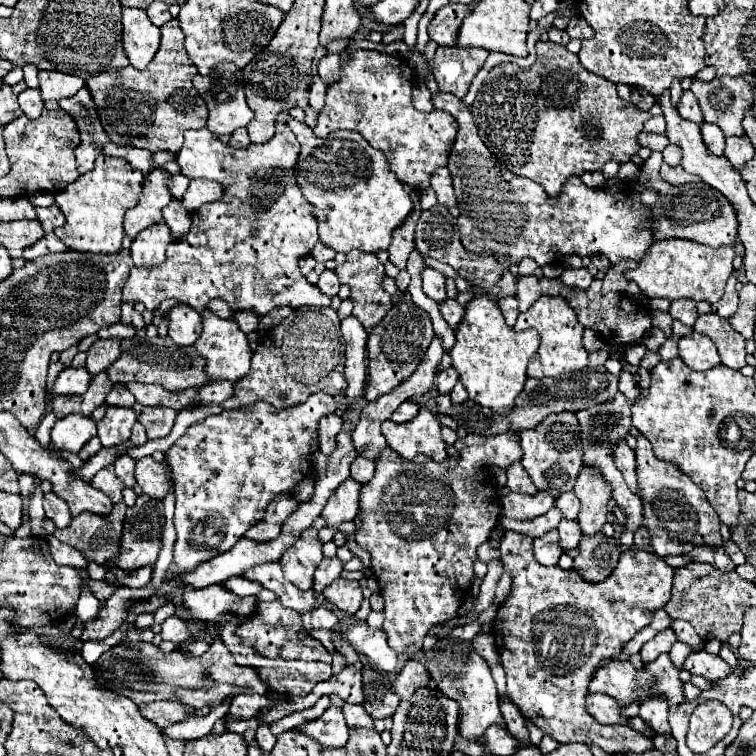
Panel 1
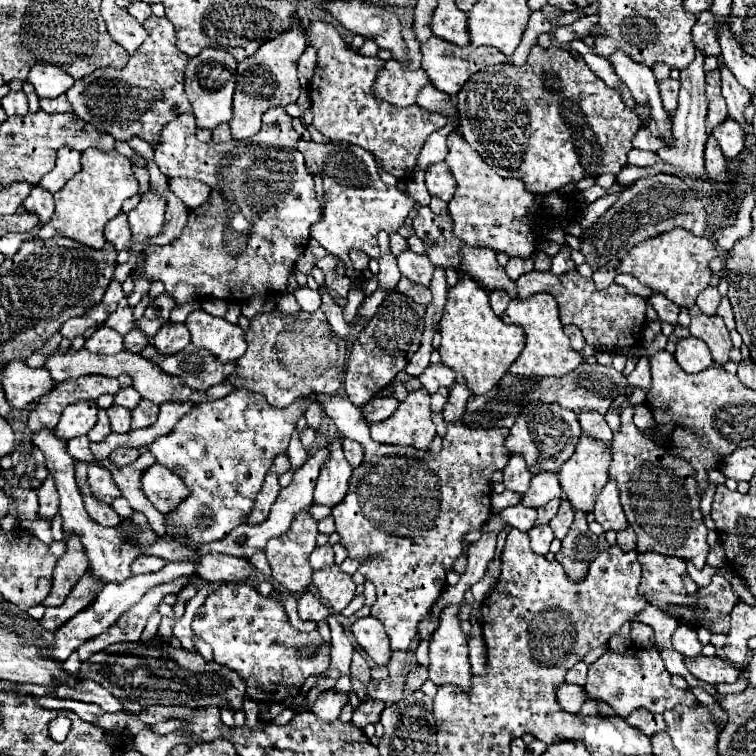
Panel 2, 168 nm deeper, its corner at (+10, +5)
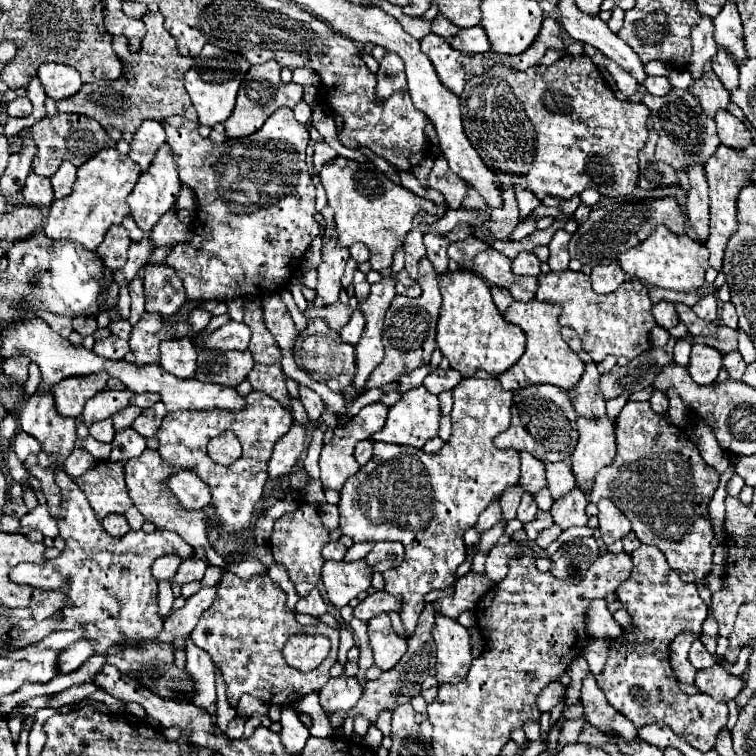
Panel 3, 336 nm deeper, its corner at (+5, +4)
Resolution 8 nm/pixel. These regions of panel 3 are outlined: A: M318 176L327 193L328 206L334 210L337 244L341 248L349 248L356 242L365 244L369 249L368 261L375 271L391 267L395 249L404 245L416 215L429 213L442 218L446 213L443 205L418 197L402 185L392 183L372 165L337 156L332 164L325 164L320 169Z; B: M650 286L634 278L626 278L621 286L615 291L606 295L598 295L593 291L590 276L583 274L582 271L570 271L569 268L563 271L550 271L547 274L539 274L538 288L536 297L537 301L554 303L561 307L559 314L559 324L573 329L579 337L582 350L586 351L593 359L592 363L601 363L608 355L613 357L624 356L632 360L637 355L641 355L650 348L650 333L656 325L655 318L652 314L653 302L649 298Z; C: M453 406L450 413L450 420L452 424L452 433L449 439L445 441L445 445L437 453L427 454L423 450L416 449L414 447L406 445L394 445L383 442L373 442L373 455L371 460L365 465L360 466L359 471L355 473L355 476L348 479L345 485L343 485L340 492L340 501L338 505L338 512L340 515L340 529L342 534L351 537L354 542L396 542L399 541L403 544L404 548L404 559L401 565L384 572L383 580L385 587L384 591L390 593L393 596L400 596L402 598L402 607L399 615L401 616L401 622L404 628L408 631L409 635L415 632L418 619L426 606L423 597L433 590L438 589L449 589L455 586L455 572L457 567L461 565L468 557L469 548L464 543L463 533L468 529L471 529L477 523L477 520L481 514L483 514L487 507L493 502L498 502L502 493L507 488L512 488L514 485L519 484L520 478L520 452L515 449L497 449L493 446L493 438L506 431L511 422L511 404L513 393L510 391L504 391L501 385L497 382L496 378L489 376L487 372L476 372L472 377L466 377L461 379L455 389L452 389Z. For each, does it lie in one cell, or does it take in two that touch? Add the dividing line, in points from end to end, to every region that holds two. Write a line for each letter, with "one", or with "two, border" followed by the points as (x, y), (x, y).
A: one
B: one
C: one

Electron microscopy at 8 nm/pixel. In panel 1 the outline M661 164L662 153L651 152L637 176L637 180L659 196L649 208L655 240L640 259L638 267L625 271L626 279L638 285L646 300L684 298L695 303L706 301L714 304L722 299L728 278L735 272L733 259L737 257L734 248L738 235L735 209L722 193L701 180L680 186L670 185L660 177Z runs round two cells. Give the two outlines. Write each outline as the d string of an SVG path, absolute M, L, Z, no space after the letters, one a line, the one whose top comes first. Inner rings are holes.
M654 151L644 166L639 170L637 180L647 189L654 190L659 196L658 201L650 209L653 218L652 228L655 240L686 239L710 247L735 246L737 241L738 221L731 203L714 188L710 188L701 180L684 183L680 186L670 185L659 174L659 166L663 164L661 152Z
M663 239L654 240L650 248L646 250L644 258L640 259L636 269L628 269L625 271L626 279L635 282L638 285L646 300L652 298L666 298L670 301L677 299L690 299L695 303L706 301L709 304L714 304L722 299L726 283L730 274L735 272L733 259L737 257L735 246L710 247L695 241L686 239Z

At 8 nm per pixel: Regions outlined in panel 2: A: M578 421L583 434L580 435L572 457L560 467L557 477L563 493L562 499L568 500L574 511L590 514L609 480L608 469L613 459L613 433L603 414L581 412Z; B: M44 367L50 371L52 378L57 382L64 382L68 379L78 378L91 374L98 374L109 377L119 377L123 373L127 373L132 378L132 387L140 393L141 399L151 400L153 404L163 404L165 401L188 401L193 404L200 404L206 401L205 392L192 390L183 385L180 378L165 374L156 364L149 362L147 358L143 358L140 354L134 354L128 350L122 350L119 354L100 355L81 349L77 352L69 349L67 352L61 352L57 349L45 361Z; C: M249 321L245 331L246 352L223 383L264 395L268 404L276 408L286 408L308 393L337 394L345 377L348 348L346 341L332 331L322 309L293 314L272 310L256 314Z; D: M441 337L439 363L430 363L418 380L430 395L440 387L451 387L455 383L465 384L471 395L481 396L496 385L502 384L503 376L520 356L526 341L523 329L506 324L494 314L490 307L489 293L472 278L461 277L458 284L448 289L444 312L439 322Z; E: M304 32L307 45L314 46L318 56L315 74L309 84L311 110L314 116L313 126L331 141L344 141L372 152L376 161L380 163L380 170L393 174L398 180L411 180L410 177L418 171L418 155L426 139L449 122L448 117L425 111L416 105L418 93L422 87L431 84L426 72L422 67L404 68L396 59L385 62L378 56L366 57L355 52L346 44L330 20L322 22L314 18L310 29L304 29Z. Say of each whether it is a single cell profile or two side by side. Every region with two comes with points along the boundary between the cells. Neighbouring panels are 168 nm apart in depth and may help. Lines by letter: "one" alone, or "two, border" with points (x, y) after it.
A: two, border (583, 432), (585, 435), (594, 437), (611, 452)
B: one
C: one
D: two, border (441, 360), (454, 373), (455, 382)
E: two, border (385, 62), (375, 77), (373, 84), (374, 93), (378, 97), (397, 106), (415, 105)

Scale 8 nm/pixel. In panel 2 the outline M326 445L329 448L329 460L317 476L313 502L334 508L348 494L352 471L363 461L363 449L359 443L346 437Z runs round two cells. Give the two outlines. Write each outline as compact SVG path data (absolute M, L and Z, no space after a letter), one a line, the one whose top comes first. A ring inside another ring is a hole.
M346 437L341 442L344 457L346 457L352 469L356 468L363 461L362 446L356 441L349 440Z
M340 439L326 445L329 448L329 460L322 466L317 476L316 487L313 489L313 502L334 508L348 494L353 469L343 455Z

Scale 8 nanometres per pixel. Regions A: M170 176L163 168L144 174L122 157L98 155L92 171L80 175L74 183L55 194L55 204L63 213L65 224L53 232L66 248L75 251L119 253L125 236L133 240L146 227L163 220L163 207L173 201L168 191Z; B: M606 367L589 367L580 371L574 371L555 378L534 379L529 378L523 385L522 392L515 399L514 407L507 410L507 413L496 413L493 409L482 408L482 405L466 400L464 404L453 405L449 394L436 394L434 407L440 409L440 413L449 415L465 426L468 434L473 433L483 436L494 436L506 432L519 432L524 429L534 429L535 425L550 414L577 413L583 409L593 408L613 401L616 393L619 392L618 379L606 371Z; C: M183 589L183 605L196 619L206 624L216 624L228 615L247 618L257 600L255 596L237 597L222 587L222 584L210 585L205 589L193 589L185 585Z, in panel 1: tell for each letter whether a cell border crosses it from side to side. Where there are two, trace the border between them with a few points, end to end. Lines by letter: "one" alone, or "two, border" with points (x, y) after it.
A: two, border (145, 174), (138, 202), (123, 217), (122, 227), (125, 235)
B: one
C: one

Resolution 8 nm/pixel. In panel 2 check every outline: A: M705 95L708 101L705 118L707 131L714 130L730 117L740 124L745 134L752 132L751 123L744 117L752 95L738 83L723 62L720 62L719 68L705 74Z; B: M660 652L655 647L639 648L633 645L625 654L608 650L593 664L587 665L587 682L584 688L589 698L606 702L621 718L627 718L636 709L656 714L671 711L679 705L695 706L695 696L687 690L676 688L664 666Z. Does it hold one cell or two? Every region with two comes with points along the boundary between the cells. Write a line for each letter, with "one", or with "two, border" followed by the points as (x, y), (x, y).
A: two, border (719, 68), (720, 91), (725, 100), (728, 117)
B: one

